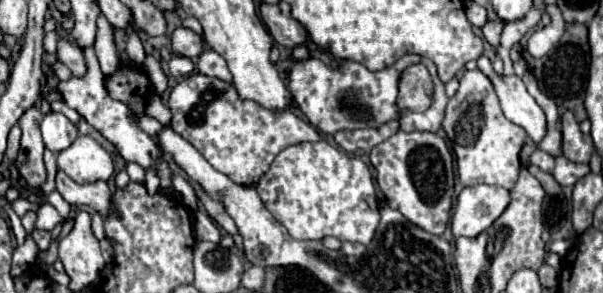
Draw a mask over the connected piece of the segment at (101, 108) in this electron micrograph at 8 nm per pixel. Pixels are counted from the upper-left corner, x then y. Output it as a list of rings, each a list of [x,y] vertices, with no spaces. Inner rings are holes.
[[[86,48],[84,50],[84,60],[86,60],[86,74],[76,78],[72,76],[70,80],[64,80],[64,82],[58,82],[56,90],[58,94],[62,96],[62,100],[78,110],[82,114],[82,118],[94,126],[108,142],[112,142],[116,146],[116,150],[120,152],[120,156],[126,160],[126,162],[136,162],[140,164],[142,168],[152,168],[156,170],[158,178],[160,178],[160,186],[162,188],[172,188],[172,170],[168,166],[168,162],[160,160],[162,158],[162,150],[158,148],[156,140],[150,138],[146,132],[140,130],[136,118],[132,116],[132,112],[128,110],[126,104],[118,102],[118,100],[112,100],[104,88],[104,74],[100,72],[100,66],[98,66],[98,60],[96,60],[96,54],[92,48]]]

